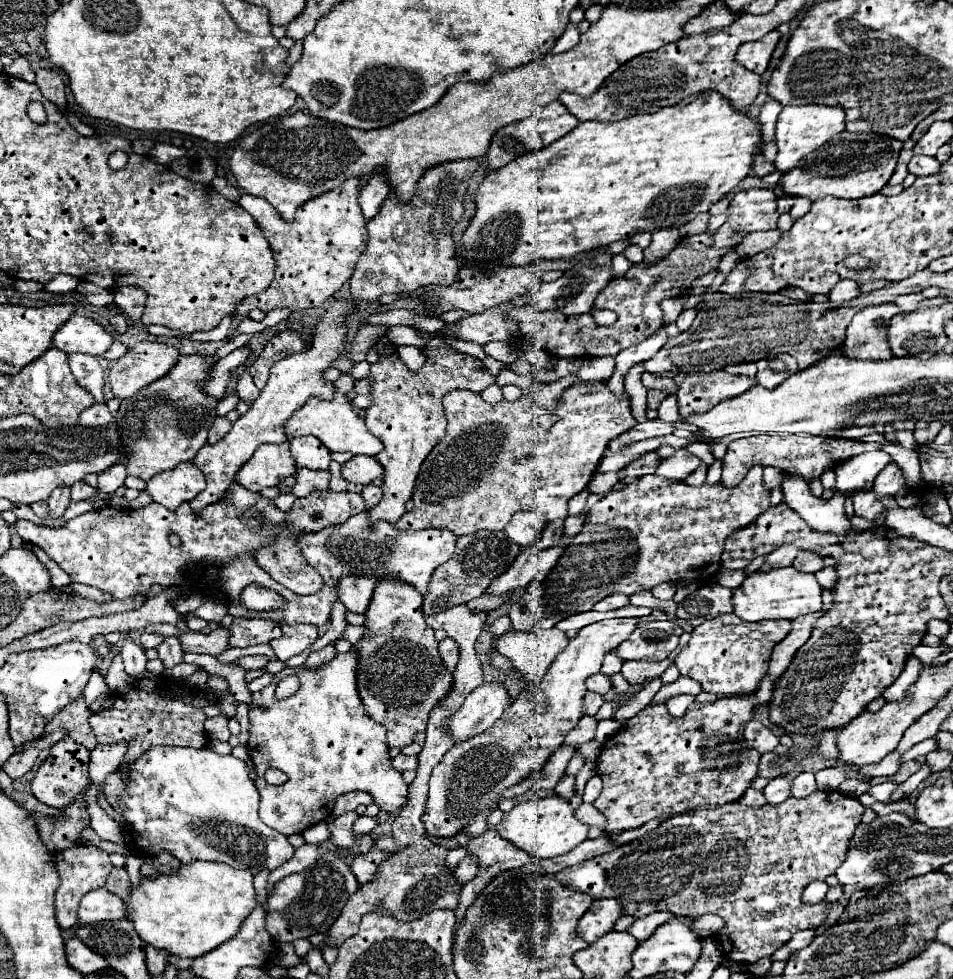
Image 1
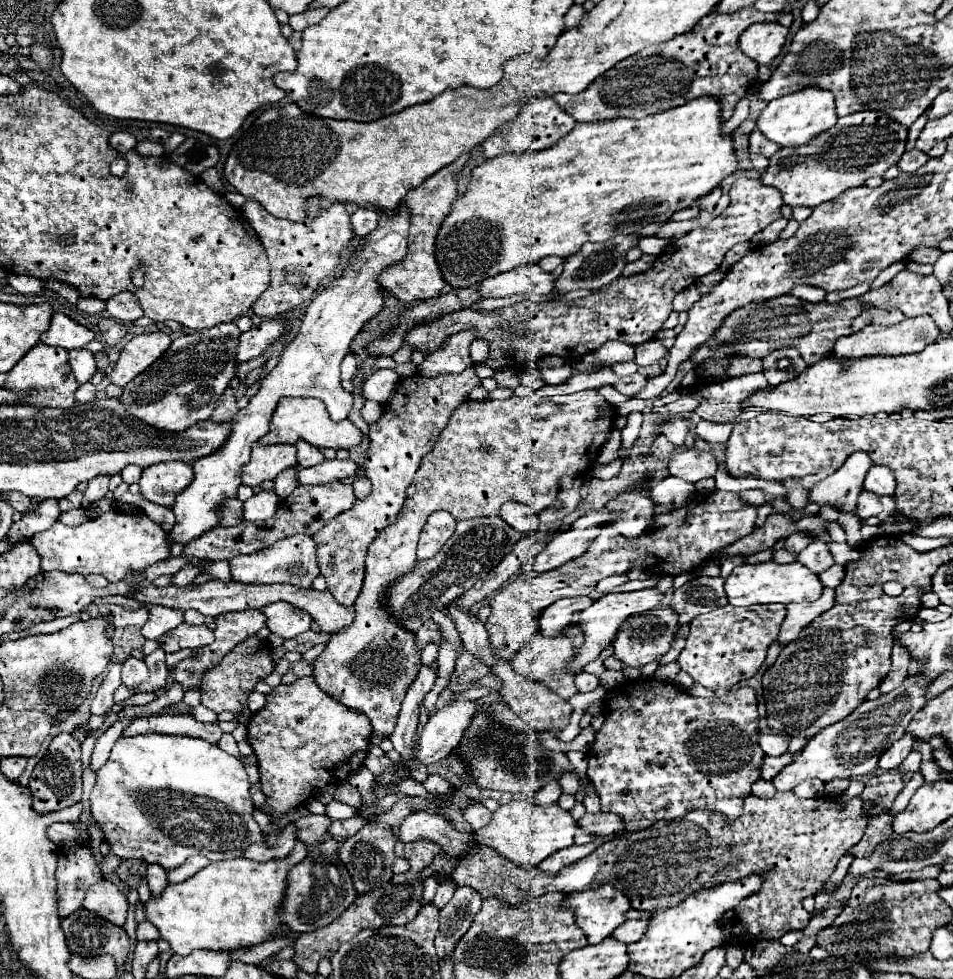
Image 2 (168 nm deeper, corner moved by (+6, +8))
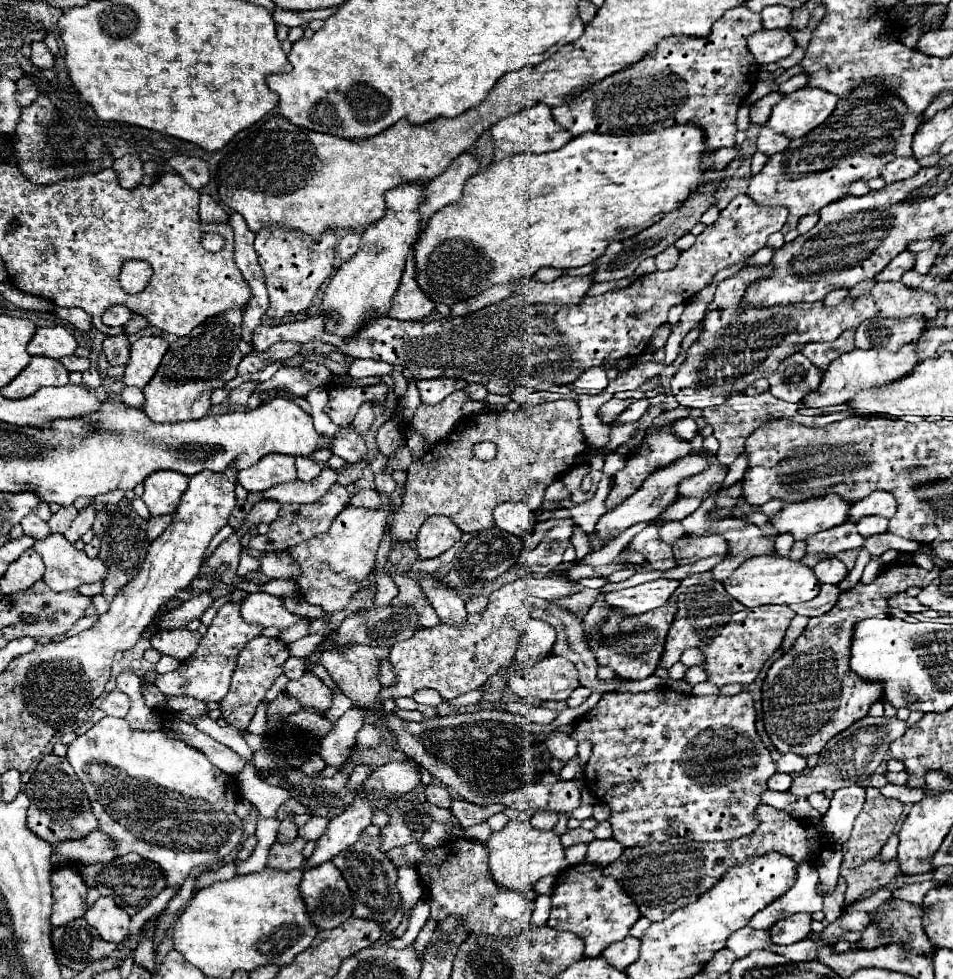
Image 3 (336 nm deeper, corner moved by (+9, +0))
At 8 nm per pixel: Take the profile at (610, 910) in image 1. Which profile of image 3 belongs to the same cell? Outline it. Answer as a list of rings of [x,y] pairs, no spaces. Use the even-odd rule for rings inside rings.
[[[581,861],[577,865],[571,865],[569,871],[565,871],[564,881],[557,881],[553,889],[551,917],[547,921],[549,927],[571,931],[577,937],[585,941],[585,955],[587,957],[599,957],[611,943],[623,941],[629,935],[629,929],[637,923],[641,917],[639,907],[631,897],[623,891],[623,887],[613,879],[603,875],[603,867],[595,863]],[[571,891],[575,891],[573,903],[567,904]]]

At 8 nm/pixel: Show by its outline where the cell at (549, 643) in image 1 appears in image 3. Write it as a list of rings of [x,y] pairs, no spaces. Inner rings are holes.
[[[549,655],[547,659],[539,661],[539,665],[531,667],[531,669],[521,669],[515,675],[509,677],[507,685],[523,699],[551,699],[551,701],[567,701],[571,691],[579,687],[579,679],[577,679],[577,667],[567,661],[565,657],[557,657],[557,655]]]

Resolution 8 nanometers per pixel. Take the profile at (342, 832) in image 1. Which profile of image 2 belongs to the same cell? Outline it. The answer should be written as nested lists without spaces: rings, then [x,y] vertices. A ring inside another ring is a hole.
[[[304,815],[296,821],[298,825],[298,831],[296,831],[296,837],[306,841],[306,845],[312,845],[312,843],[318,843],[322,839],[326,839],[326,833],[328,833],[328,827],[332,825],[332,819],[328,815]]]

